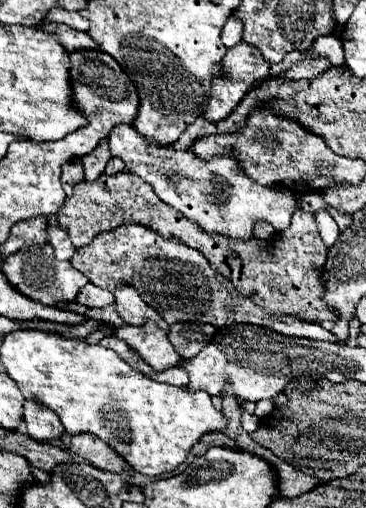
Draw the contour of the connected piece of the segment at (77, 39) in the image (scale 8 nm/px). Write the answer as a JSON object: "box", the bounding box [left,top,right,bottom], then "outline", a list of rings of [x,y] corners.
{"box":[36,22,100,50],"outline":[[[40,22],[36,28],[44,30],[44,32],[52,32],[60,38],[62,46],[66,50],[86,50],[86,48],[92,48],[92,50],[100,50],[100,46],[96,42],[92,42],[92,38],[88,36],[88,32],[78,32],[78,30],[72,30],[70,26],[66,24],[54,24],[54,22]]]}

